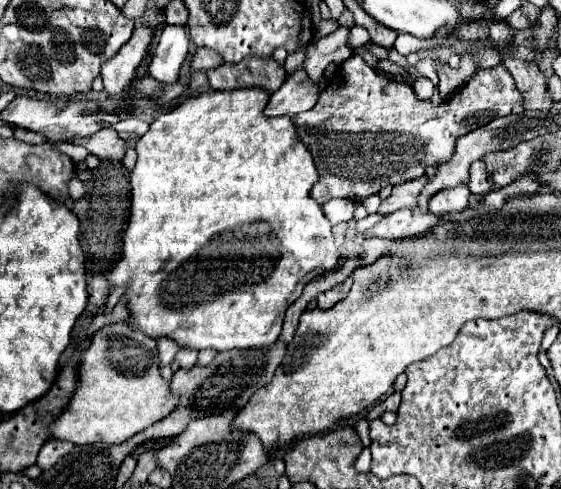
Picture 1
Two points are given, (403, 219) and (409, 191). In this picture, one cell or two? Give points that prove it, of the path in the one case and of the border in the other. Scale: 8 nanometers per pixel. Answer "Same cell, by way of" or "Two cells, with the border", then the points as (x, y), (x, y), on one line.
Two cells, with the border (383, 217), (387, 216), (388, 214), (393, 214), (394, 212), (398, 212), (398, 210), (417, 207)

